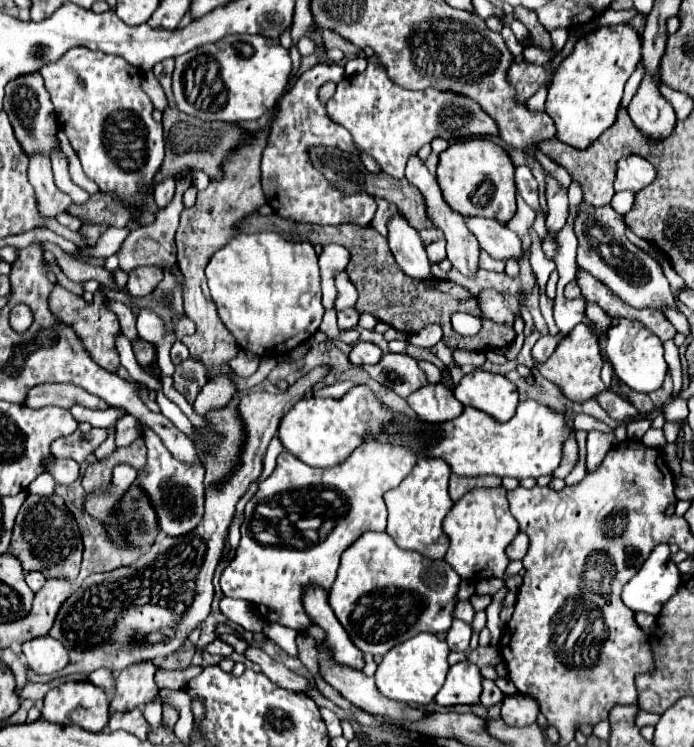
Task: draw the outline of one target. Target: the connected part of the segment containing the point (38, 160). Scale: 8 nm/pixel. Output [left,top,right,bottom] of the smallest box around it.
[29,155,71,219]

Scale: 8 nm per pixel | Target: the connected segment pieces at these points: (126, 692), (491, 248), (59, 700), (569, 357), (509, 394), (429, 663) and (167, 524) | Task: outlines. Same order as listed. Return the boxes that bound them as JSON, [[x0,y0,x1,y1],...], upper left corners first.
[[111,661,159,711],[465,217,523,261],[43,681,109,731],[535,323,605,401],[455,369,519,421],[375,633,449,705],[135,423,205,537]]

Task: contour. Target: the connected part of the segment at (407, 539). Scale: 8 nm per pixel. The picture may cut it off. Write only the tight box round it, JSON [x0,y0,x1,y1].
[383,457,453,559]

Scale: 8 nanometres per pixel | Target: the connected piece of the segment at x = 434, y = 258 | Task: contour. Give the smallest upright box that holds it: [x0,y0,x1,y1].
[425,239,445,263]

